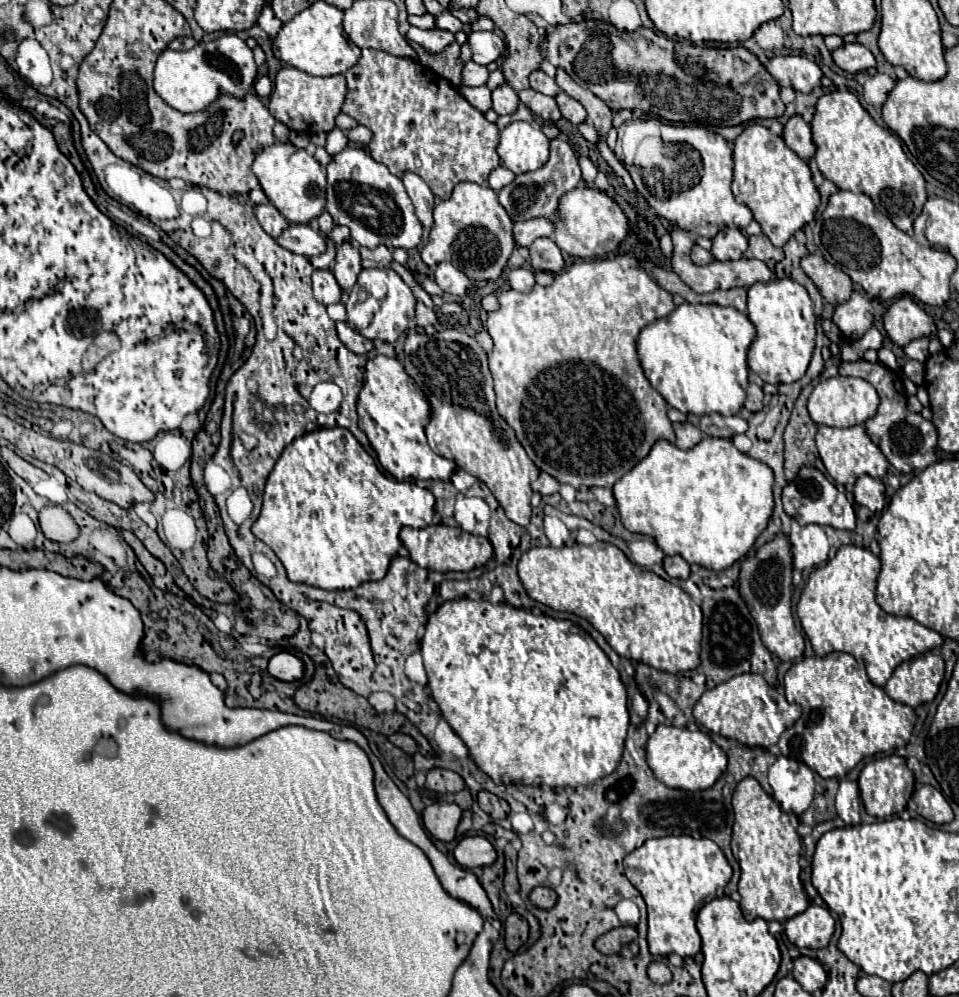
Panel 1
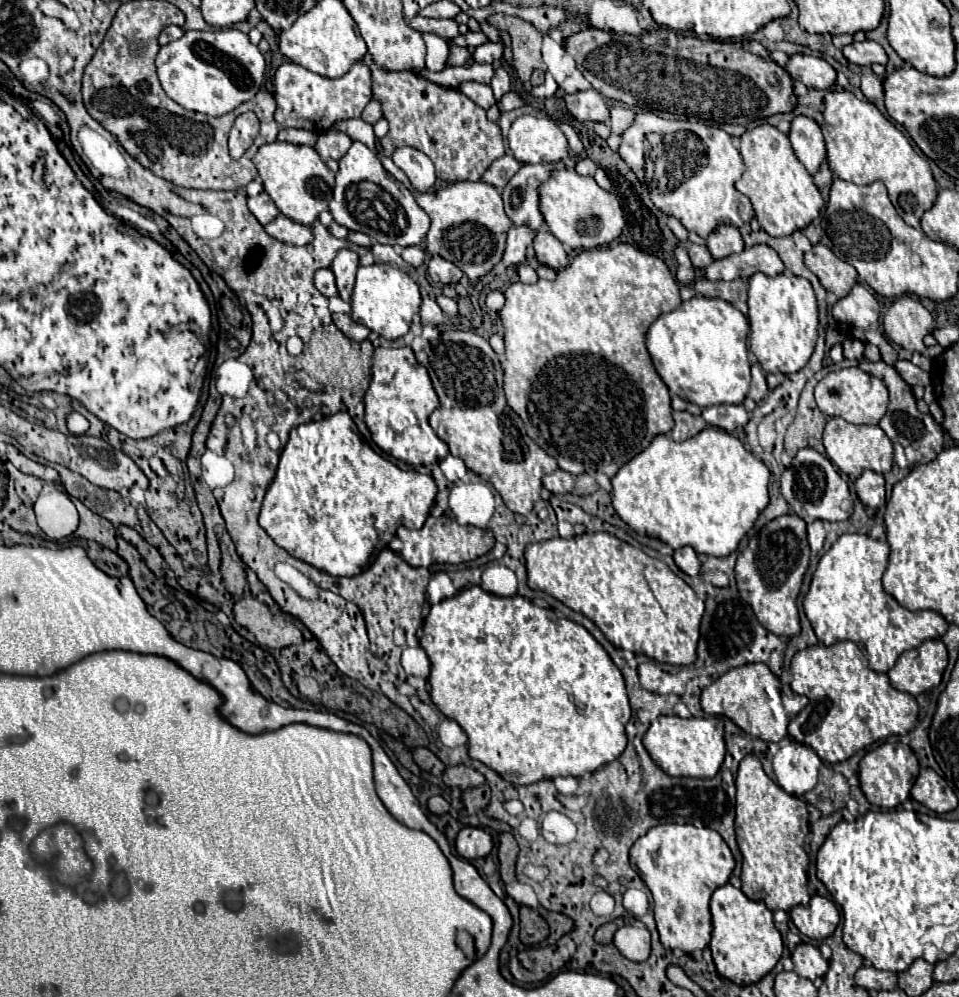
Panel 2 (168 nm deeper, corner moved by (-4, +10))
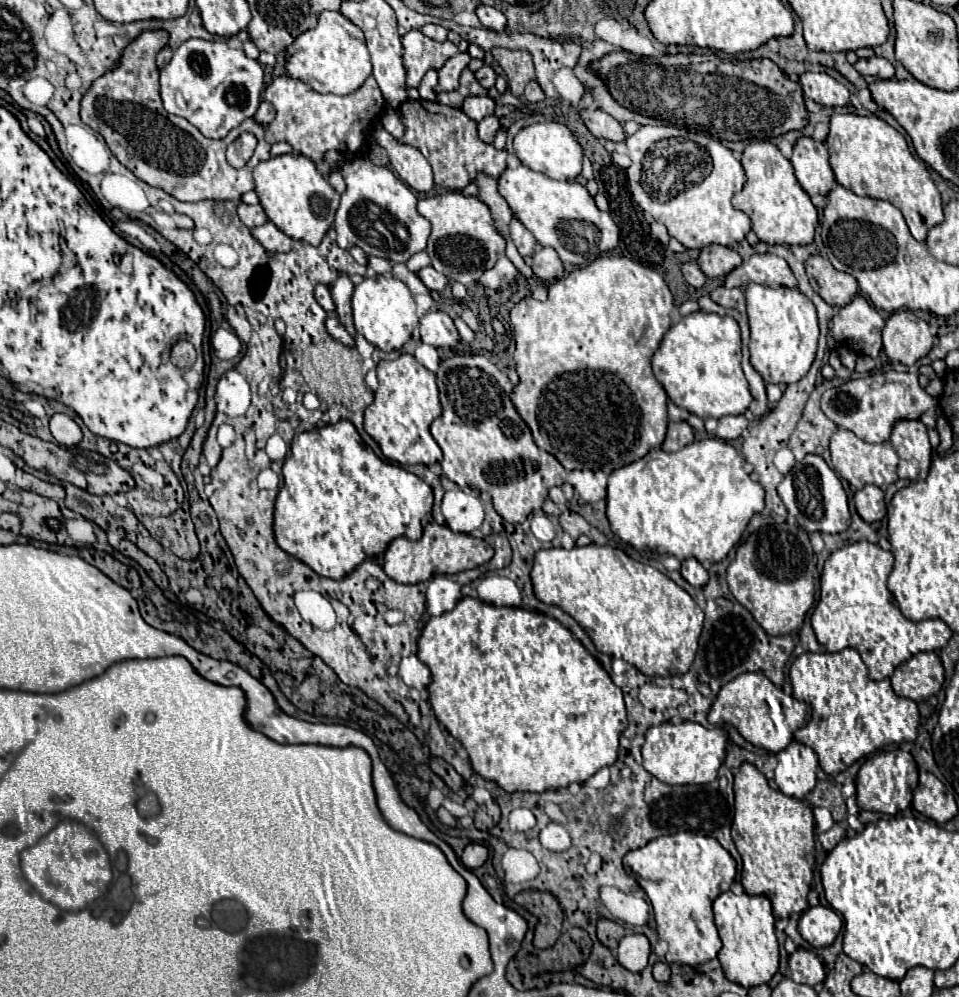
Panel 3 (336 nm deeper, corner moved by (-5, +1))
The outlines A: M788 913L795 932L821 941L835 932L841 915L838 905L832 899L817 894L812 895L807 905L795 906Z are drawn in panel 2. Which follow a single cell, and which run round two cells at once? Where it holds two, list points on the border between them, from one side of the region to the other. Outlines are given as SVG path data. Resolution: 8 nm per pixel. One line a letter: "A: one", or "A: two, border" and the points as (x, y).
A: one

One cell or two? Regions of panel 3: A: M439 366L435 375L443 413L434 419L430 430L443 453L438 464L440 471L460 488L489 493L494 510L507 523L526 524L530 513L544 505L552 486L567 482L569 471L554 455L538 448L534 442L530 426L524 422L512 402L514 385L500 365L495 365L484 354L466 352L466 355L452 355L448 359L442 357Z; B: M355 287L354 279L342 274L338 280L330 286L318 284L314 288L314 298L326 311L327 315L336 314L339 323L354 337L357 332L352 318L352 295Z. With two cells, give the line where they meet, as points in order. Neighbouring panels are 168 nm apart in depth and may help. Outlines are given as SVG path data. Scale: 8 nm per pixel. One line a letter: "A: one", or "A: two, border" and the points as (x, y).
A: one
B: two, border (330, 285), (330, 296), (335, 313)

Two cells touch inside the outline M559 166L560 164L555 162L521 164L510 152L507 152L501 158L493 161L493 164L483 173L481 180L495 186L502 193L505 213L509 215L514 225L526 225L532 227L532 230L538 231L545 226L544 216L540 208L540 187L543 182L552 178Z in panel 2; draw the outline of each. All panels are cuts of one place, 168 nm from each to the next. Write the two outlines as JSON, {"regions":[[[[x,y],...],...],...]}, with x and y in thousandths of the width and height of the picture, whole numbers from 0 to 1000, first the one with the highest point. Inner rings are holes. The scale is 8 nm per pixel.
{"regions":[[[[529,152],[522,158],[514,161],[514,164],[504,174],[502,181],[516,187],[523,194],[525,189],[529,187],[536,175],[541,172],[543,165],[532,152]]],[[[579,162],[544,164],[541,172],[531,181],[525,189],[523,201],[527,214],[536,226],[548,226],[559,232],[567,229],[563,188],[566,183],[576,179],[583,166],[584,164]]]]}

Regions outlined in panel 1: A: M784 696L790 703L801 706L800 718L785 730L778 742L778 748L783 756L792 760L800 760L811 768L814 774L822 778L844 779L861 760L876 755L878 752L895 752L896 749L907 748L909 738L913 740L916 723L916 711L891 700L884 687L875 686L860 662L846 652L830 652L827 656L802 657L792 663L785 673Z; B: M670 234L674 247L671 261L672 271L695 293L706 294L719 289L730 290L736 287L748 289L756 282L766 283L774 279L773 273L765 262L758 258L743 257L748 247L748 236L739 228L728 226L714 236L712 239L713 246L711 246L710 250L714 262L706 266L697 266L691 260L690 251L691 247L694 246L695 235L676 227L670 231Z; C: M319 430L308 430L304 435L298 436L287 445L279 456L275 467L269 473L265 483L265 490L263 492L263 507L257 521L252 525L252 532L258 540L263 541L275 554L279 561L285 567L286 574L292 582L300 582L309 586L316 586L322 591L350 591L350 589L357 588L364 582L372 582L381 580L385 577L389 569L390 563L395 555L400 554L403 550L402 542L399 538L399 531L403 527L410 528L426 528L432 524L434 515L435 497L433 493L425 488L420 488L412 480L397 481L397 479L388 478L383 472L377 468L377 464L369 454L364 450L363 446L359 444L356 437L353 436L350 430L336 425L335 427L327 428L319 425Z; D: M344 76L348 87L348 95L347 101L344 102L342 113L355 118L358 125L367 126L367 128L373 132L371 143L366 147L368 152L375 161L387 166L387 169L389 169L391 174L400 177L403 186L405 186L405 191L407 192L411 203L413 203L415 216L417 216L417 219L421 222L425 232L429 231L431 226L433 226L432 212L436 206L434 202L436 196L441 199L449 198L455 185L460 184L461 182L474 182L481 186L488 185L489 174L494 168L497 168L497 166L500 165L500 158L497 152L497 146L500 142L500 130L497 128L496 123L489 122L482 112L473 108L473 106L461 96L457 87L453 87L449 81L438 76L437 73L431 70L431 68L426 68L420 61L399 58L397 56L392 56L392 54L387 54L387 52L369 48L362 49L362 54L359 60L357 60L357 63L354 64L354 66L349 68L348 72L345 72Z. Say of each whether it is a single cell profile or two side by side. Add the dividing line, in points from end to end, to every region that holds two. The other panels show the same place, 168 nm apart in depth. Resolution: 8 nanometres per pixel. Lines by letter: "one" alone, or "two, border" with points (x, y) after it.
A: one
B: two, border (742, 257), (736, 260), (714, 260)
C: one
D: two, border (399, 176), (405, 170), (414, 171), (427, 184), (435, 196)

